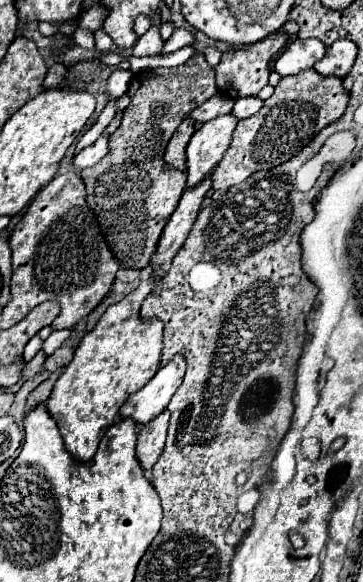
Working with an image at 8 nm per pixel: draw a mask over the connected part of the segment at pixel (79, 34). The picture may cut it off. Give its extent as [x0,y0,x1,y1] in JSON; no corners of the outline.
[70,28,94,50]

